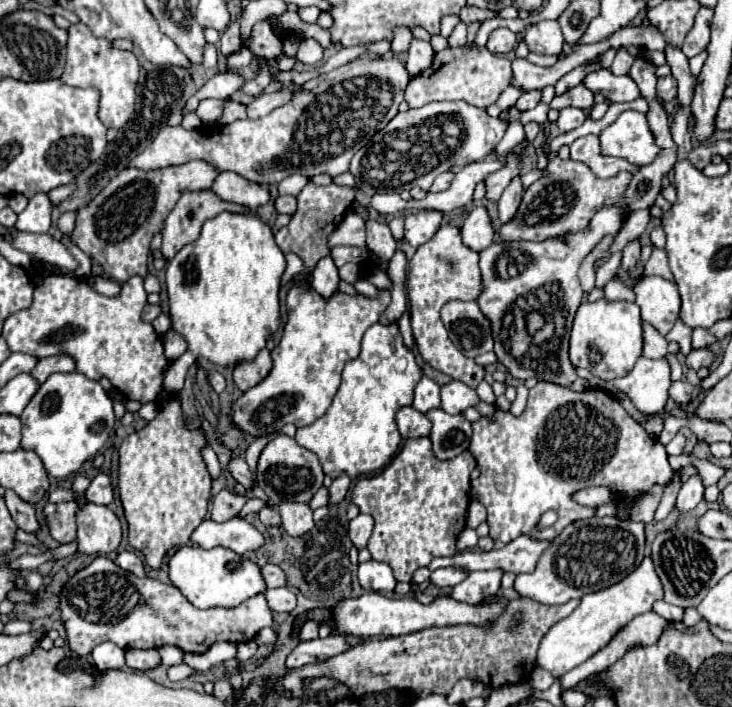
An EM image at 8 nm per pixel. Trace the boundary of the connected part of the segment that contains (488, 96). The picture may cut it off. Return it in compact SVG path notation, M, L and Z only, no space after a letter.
M479 23L469 25L467 45L463 47L447 47L441 53L435 53L433 65L421 71L417 77L410 79L405 89L405 101L409 107L423 107L431 101L469 101L475 107L487 107L509 87L511 79L511 61L507 57L499 57L489 53L487 49L473 49L473 37L479 29Z

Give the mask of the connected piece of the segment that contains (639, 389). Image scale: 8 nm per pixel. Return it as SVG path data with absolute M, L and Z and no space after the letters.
M641 357L635 367L621 379L605 383L607 391L623 391L633 405L643 413L663 411L669 399L671 367L667 359L645 359Z

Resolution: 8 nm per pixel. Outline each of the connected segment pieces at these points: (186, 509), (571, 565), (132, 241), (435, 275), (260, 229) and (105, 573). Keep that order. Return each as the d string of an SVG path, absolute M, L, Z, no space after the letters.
M167 395L159 401L157 417L119 447L119 495L129 523L129 545L141 551L147 565L155 569L171 547L189 543L191 533L207 515L213 479L201 455L205 445L209 445L207 433L189 429L181 403Z
M591 517L585 521L573 521L557 535L551 547L541 555L537 569L529 575L517 575L515 591L521 597L535 599L539 603L559 605L569 599L581 599L587 593L601 591L625 579L637 569L645 551L643 523L619 521L615 517Z
M201 159L153 171L127 167L125 171L119 171L107 187L79 211L73 241L103 269L103 277L117 283L125 283L133 275L145 279L149 275L147 259L151 253L153 233L163 229L163 221L175 207L179 193L209 189L219 173L221 171L217 171L217 167Z
M443 225L429 243L421 245L413 259L409 261L409 275L407 275L407 297L411 309L411 331L421 353L423 361L427 361L433 369L439 369L453 379L463 381L471 389L475 389L483 377L485 367L477 365L473 359L461 355L453 341L449 339L445 325L441 323L441 307L453 299L459 301L475 301L481 295L481 269L479 269L479 253L465 247L461 243L461 229L455 225Z
M221 213L215 219L205 221L201 235L195 243L185 245L167 265L167 295L171 329L187 341L187 351L169 367L163 389L167 393L181 391L187 371L199 357L209 359L221 367L237 367L237 363L249 363L257 357L257 351L265 349L267 339L281 327L279 311L279 285L285 271L283 251L277 247L271 229L257 215Z
M95 557L63 585L59 593L59 613L67 631L69 649L79 657L89 655L93 647L103 641L111 641L121 649L175 645L185 653L203 653L217 641L249 641L261 627L269 627L273 621L263 593L247 599L239 607L197 609L175 585L165 585L149 577L139 579L107 557Z

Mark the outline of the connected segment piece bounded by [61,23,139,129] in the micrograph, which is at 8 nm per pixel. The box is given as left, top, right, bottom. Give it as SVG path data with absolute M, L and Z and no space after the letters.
M83 23L69 27L67 41L67 63L61 81L73 87L95 87L101 91L101 111L99 119L105 127L121 129L135 111L135 87L139 77L139 61L131 51L121 51L113 47L107 39L93 37L89 27Z

